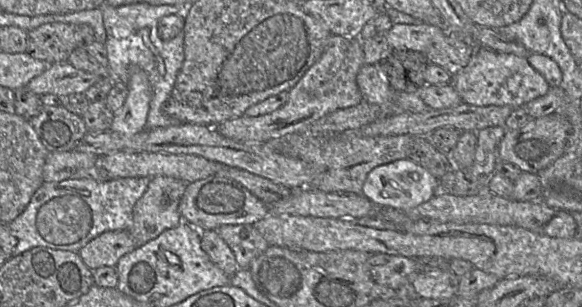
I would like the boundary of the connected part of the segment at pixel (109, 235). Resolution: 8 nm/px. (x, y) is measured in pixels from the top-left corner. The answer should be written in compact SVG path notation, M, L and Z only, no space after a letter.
M128 230L106 231L79 250L86 266L94 271L104 266L115 267L119 259L137 248Z

